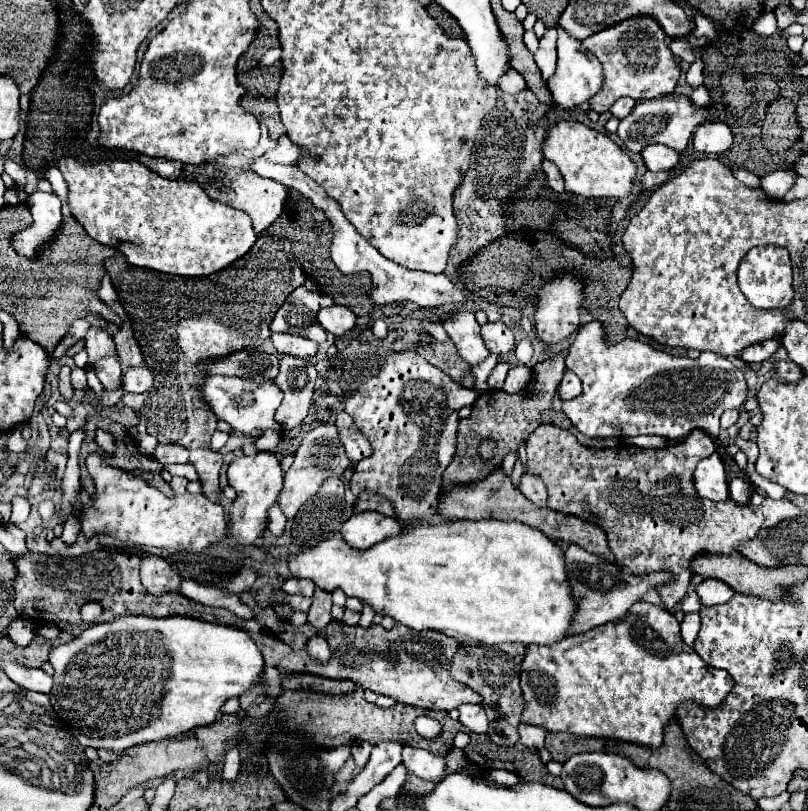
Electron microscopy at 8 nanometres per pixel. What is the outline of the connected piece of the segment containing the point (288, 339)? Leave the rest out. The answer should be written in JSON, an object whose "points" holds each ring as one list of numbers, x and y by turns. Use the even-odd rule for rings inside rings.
{"points":[[271,333,269,341,279,353,291,355,291,357,311,357,319,349,313,341,297,337,297,335,289,335,289,333]]}

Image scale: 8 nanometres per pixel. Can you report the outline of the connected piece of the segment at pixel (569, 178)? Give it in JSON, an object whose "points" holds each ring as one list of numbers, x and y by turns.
{"points":[[579,121,555,123,545,137,543,155,559,167,565,179,565,189,569,193,601,199,621,199,633,193,633,185,637,179,635,161,605,133,595,131]]}

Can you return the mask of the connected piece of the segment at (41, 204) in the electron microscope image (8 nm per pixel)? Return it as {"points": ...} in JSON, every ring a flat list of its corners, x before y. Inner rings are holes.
{"points":[[43,191,29,195,27,205,33,211,33,223,15,235,11,245,23,257,35,259,43,255,43,251,47,251,47,247,51,247,51,243,57,239,63,225,63,211,59,197]]}

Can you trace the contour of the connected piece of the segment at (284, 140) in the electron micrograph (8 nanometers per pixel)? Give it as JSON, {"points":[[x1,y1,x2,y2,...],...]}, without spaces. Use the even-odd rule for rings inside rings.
{"points":[[283,135,283,137,279,137,279,141,277,141,277,147,271,151,271,159,273,159,273,163,285,163,285,165,295,165,295,161,299,159,299,155,301,155,301,151,299,151,299,147,295,147,291,141,289,141,289,137,287,135]]}

